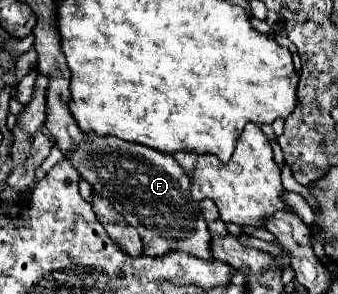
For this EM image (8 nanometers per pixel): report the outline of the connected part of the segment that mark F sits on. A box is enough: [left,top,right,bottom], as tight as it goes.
[66,132,214,260]

